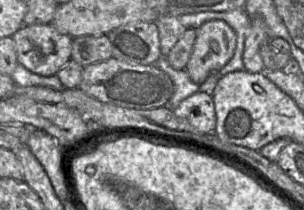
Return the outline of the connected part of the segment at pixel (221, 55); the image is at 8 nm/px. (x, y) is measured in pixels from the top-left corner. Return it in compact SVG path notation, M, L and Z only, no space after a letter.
M211 20L196 30L196 40L185 70L190 79L203 84L233 57L237 44L235 31L222 20Z

